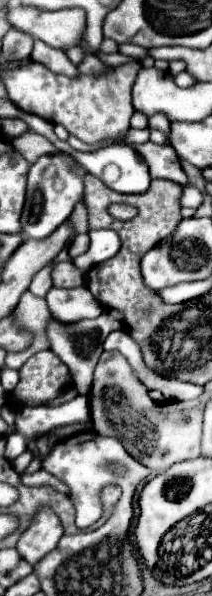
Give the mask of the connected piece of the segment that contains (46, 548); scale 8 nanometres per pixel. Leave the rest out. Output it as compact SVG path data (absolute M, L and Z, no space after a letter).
M41 506L35 512L29 528L21 534L17 542L17 552L30 564L35 565L39 560L51 552L59 538L63 536L63 526L57 514L49 506Z

